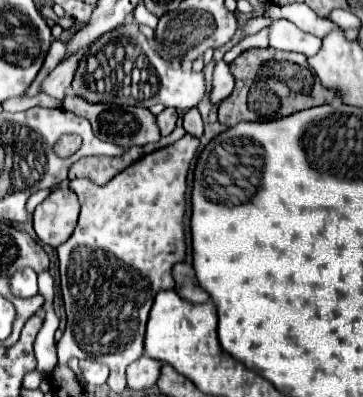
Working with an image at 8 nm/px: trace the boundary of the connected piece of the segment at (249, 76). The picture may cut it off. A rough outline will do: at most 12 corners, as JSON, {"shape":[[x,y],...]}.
{"shape":[[266,48],[242,52],[230,72],[234,92],[220,102],[218,120],[278,118]]}

